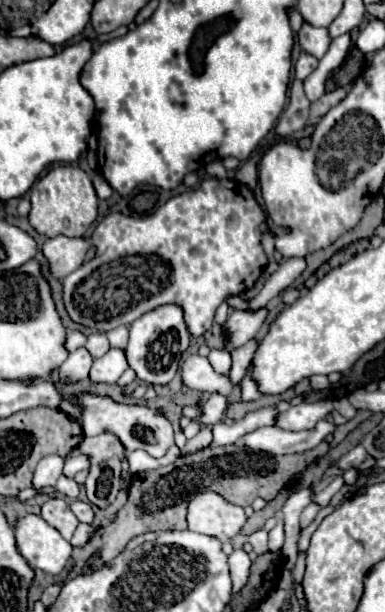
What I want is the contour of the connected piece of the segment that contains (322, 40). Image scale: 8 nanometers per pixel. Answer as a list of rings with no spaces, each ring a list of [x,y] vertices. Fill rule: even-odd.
[[[308,22],[302,24],[302,28],[298,32],[298,40],[300,40],[302,50],[316,58],[322,58],[328,52],[328,46],[332,42],[328,28],[314,28]]]

